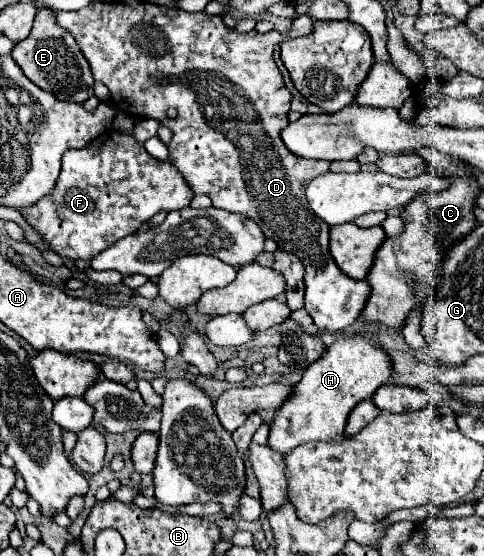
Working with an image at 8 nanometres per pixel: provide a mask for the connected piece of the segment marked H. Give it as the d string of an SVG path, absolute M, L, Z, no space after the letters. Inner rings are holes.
M360 334L340 336L316 362L308 366L302 380L294 386L292 398L280 410L276 410L274 422L270 426L268 446L272 446L276 452L288 454L292 448L306 442L340 438L348 412L360 400L370 398L376 388L388 384L390 376L392 358L378 340Z

